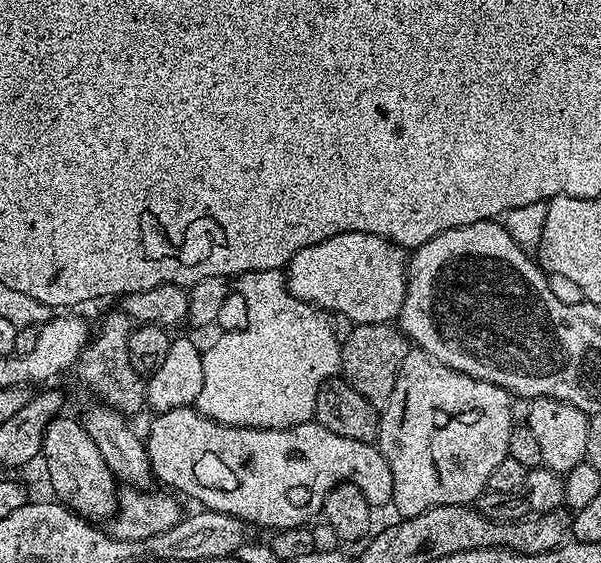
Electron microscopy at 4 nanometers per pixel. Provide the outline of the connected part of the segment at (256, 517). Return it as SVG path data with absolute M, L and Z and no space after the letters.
M194 407L169 409L167 413L158 413L155 418L155 421L150 425L150 434L145 434L144 437L151 472L168 484L165 486L168 486L171 490L177 491L179 494L187 493L188 496L195 497L200 503L199 506L207 509L215 509L221 513L227 513L252 525L253 523L263 525L264 528L270 529L269 531L277 531L279 529L291 529L297 525L306 525L313 522L315 520L313 517L315 516L317 518L321 514L322 504L327 495L344 481L350 481L356 487L360 487L360 491L364 491L364 495L372 507L378 507L378 505L389 506L393 502L392 467L388 467L388 459L384 459L384 455L379 451L377 444L369 445L368 443L360 443L356 439L344 439L344 435L336 435L332 431L328 431L315 420L306 421L302 425L293 425L287 429L249 429L248 427L225 425L219 421L214 421L211 417L206 417L204 414L198 412L197 408Z

